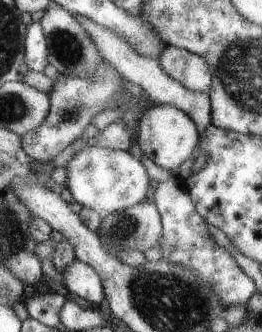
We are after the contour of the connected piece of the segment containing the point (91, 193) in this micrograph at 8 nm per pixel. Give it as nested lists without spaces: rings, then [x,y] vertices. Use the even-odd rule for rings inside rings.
[[[88,146],[76,152],[65,167],[66,182],[72,199],[81,206],[94,210],[104,219],[114,212],[121,212],[135,203],[153,199],[149,192],[150,178],[143,162],[129,151],[116,151],[102,146]]]

